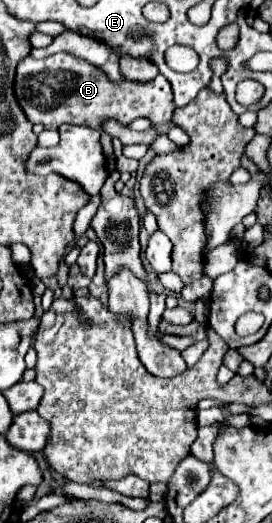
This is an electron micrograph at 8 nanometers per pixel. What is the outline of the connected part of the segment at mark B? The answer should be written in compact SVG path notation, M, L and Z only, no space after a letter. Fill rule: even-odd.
M58 52L42 60L26 56L16 72L16 96L32 124L42 124L52 130L64 122L100 130L100 122L104 118L116 118L122 124L130 124L138 116L146 116L154 126L162 126L172 122L176 108L172 102L172 88L162 74L146 84L128 80L114 84L104 76L104 72L68 52Z

